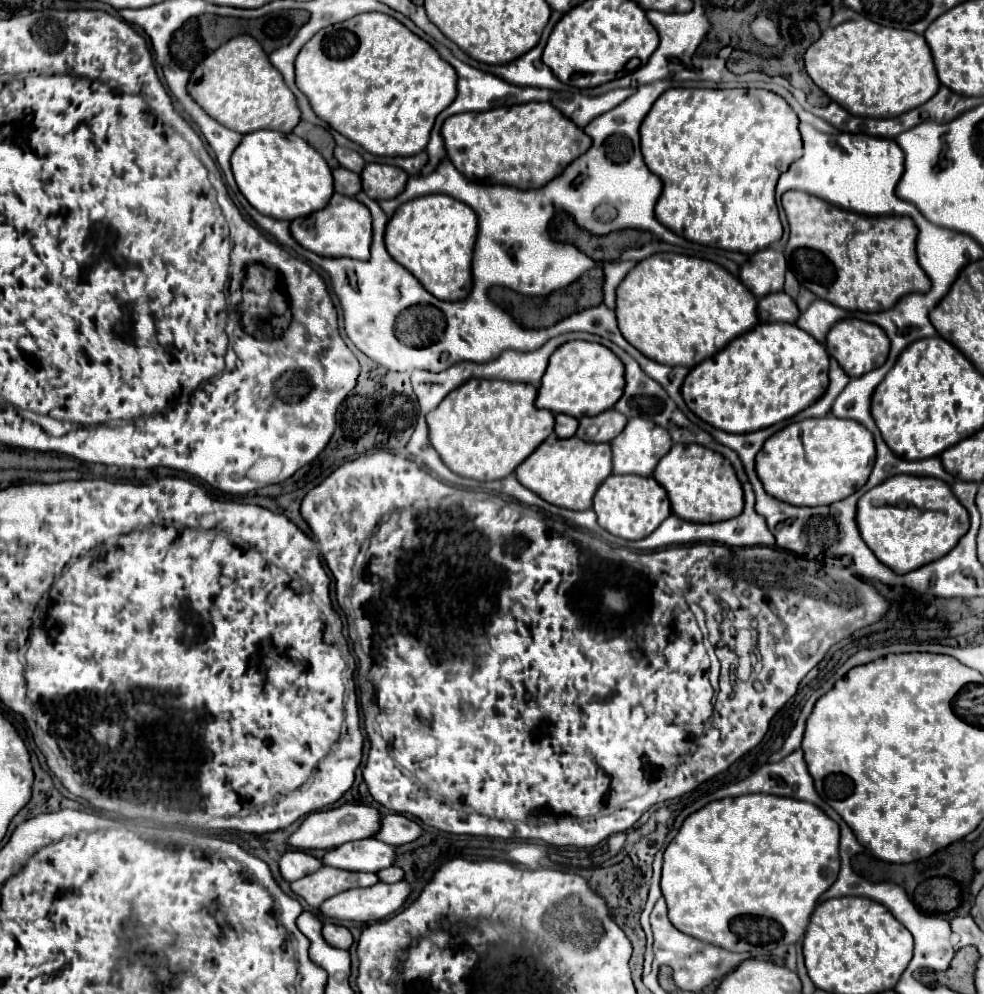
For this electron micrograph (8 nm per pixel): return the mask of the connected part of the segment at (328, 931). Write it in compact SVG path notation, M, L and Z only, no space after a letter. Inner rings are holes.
M326 923L324 929L322 929L322 935L324 935L324 939L326 939L332 947L350 949L350 945L352 945L352 933L350 933L346 927L342 927L342 925Z

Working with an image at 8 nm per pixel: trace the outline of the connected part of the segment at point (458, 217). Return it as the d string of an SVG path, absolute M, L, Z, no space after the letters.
M432 193L402 203L386 223L384 243L390 257L408 269L428 293L442 301L460 301L472 289L472 251L478 233L476 213L454 197Z

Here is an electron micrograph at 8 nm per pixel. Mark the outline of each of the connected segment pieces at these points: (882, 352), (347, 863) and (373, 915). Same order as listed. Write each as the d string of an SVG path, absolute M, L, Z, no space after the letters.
M844 319L830 329L828 339L826 339L826 349L840 363L840 367L846 371L848 377L860 377L884 365L890 351L890 341L886 333L874 323L860 321L860 319Z
M360 839L344 843L322 857L322 865L332 865L348 871L380 871L394 863L394 847L378 839Z
M378 881L372 887L364 889L348 889L344 893L326 899L320 905L324 917L330 919L348 919L358 923L372 923L390 917L396 913L410 895L410 885L406 881L400 883L382 883Z

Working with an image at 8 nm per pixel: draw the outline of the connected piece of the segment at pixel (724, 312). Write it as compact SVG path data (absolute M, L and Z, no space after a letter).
M656 253L640 261L618 285L616 295L616 317L624 339L628 339L642 355L664 365L696 367L704 359L716 355L716 351L724 349L732 339L758 325L756 297L734 275L712 261L678 253Z

